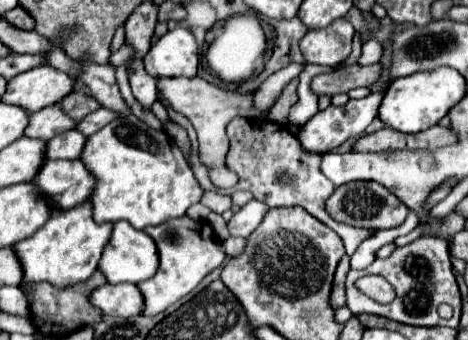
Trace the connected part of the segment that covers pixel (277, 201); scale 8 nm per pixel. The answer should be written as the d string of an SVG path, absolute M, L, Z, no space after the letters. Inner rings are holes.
M233 118L227 124L227 136L229 136L229 152L225 156L225 164L229 170L233 170L239 176L239 182L231 190L219 190L209 176L195 176L197 182L201 184L203 190L213 190L221 194L231 194L235 190L249 190L257 200L263 204L269 204L269 208L279 208L279 206L301 206L305 208L311 216L327 224L331 230L335 230L341 240L345 242L345 250L351 256L357 246L371 236L371 230L365 228L353 228L349 224L341 224L329 218L325 212L325 200L333 194L335 186L329 178L323 176L321 172L321 156L319 154L307 154L297 138L293 138L293 132L287 130L285 126L281 128L279 124L263 118ZM277 172L289 172L293 176L293 184L279 184L277 182Z

